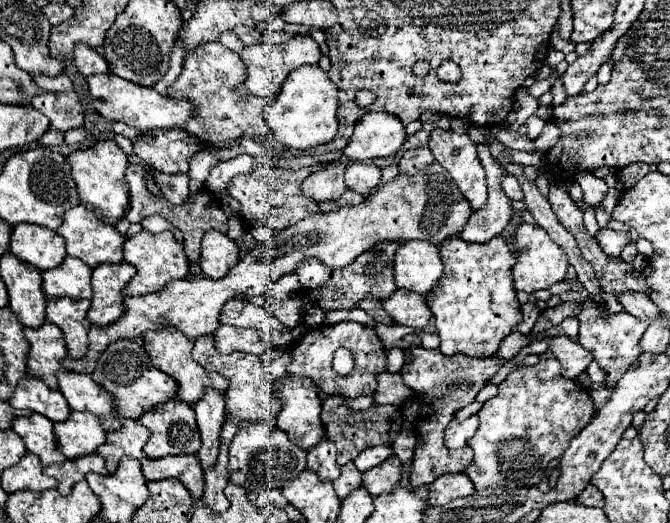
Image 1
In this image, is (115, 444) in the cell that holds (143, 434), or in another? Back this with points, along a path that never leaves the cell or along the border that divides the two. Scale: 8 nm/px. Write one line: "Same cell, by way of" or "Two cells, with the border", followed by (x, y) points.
Same cell, by way of (118, 441)

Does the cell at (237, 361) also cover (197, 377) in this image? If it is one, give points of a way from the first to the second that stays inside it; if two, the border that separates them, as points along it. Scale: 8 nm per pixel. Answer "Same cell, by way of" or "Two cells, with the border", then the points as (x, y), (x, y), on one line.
Two cells, with the border (194, 341), (192, 350), (194, 360), (204, 370), (221, 374), (224, 378), (228, 379), (229, 388), (225, 393)

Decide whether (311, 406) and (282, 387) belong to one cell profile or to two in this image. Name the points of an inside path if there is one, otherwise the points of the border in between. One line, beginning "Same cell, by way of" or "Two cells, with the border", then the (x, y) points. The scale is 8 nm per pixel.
Same cell, by way of (298, 395)

